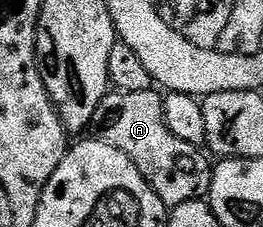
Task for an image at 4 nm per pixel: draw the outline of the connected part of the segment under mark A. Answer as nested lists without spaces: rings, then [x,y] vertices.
[[[151,89],[129,94],[105,94],[102,104],[98,104],[98,112],[94,112],[90,134],[95,141],[110,144],[110,148],[118,148],[130,156],[138,172],[142,172],[146,184],[150,184],[165,206],[171,208],[203,199],[207,195],[212,183],[213,163],[208,162],[209,155],[201,147],[180,142],[178,136],[166,128],[164,99],[156,93],[155,89]]]

